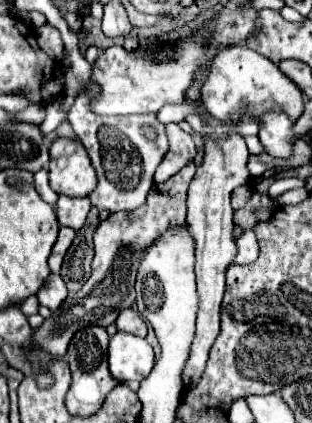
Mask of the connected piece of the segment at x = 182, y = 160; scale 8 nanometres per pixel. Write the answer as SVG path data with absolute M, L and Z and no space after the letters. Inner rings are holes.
M168 124L166 134L168 134L170 150L166 152L166 158L162 158L162 162L158 164L158 170L154 172L156 184L166 182L170 176L174 176L178 170L182 170L182 166L188 166L196 156L194 140L190 138L190 134L180 130L178 124Z

